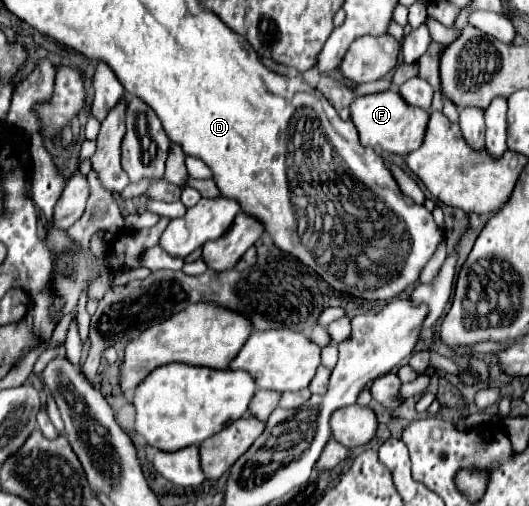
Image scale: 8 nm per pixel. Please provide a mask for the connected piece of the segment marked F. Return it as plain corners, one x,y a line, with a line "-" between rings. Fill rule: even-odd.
395,90
379,92
379,94
369,94
369,96
359,96
351,102
351,120
359,132
361,144
369,148
381,148
389,154
399,154
407,156
409,152
417,150
423,142
425,136
425,126
429,120
429,112
421,108
407,106
403,98

